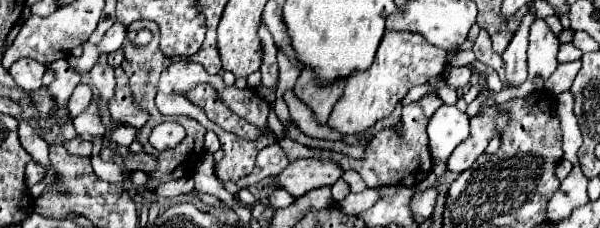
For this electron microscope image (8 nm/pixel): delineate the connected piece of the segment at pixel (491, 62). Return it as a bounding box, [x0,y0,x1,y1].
[473,31,507,87]

